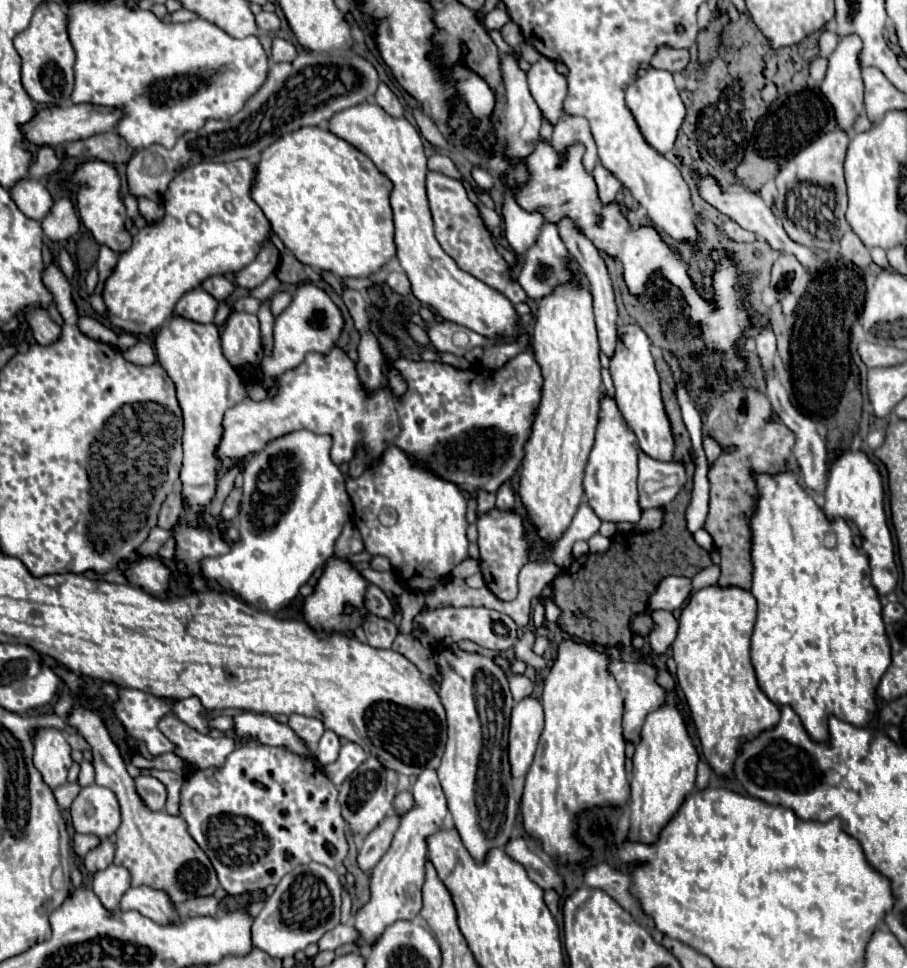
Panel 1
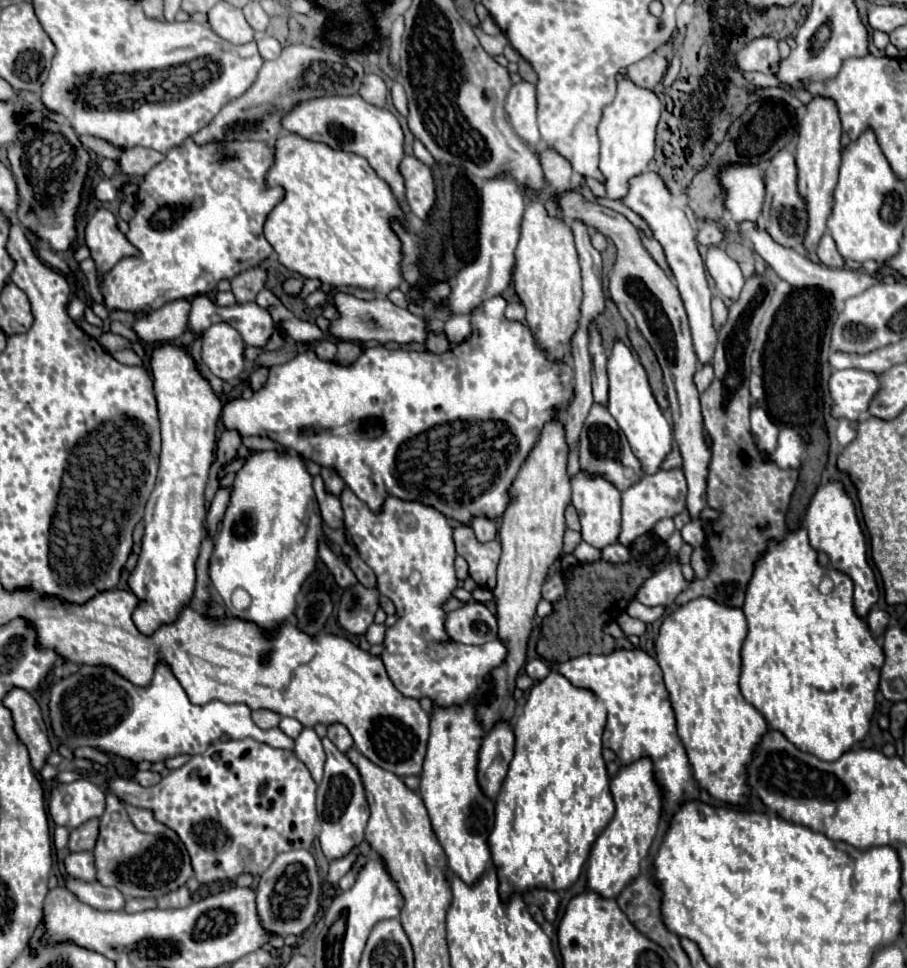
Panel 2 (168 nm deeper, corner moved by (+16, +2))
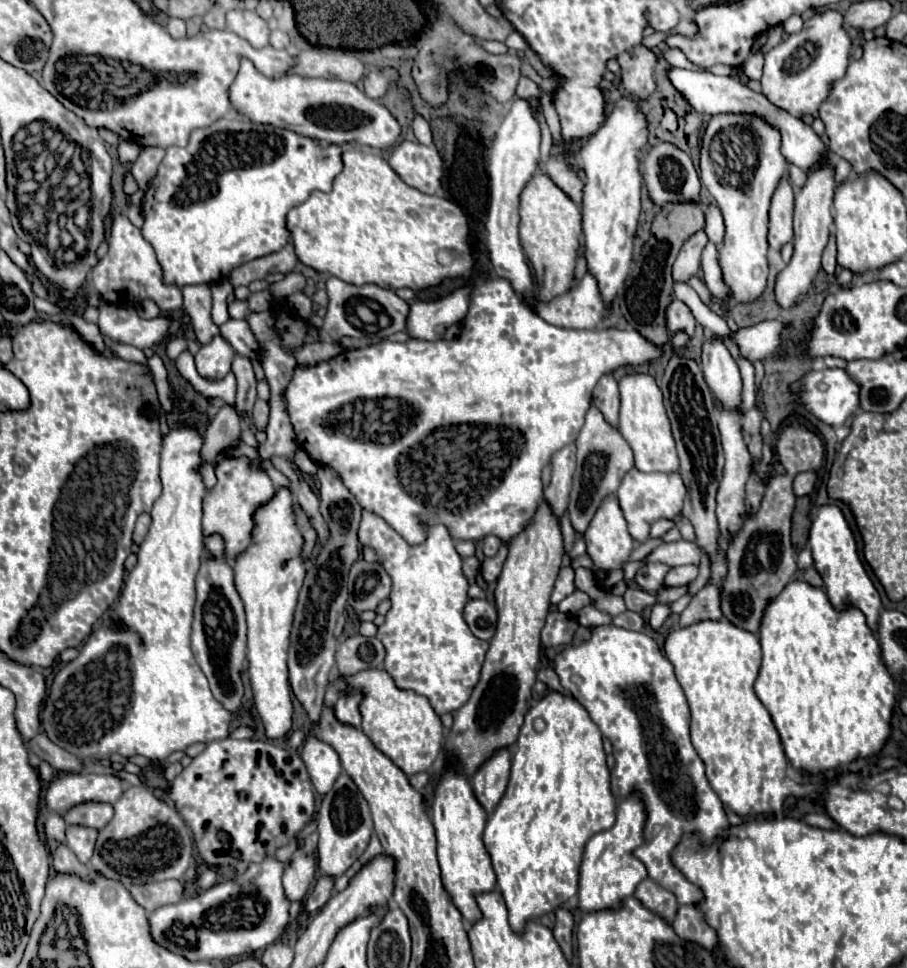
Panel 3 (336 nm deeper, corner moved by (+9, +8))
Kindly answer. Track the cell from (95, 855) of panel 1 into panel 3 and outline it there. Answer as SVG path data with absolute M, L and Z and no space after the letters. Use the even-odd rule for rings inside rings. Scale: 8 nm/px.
M83 803L65 813L69 825L83 825L101 831L113 817L113 807L109 803Z

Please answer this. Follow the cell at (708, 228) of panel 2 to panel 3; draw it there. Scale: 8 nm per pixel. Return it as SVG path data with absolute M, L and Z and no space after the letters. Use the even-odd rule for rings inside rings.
M703 229L685 241L685 245L681 247L677 261L673 265L675 281L687 281L691 275L695 275L701 269L701 251L705 249L707 241L709 241L709 237Z

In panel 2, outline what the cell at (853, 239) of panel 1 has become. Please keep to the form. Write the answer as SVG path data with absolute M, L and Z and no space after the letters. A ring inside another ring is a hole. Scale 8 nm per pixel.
M828 233L822 237L822 241L816 249L816 255L818 255L820 263L826 267L844 267L844 259L836 251L836 243L832 241L832 237Z

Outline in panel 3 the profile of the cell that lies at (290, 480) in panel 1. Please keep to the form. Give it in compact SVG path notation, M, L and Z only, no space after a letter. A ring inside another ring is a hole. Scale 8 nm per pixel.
M275 487L275 495L257 507L253 523L251 543L233 563L235 589L239 591L247 615L247 663L255 693L255 709L263 719L267 737L279 739L291 729L293 705L289 699L287 649L297 595L307 573L307 561L303 559L305 539L301 527L295 523L295 497L291 487Z

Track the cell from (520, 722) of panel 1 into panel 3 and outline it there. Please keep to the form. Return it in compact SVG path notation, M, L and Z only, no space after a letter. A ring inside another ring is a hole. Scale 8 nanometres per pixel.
M497 751L479 771L473 775L473 791L479 803L491 813L499 799L503 797L503 791L507 789L507 779L511 771L511 751Z

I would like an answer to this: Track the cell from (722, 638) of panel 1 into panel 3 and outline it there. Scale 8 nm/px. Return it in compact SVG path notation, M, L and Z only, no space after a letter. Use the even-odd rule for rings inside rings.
M721 617L719 621L703 619L689 627L671 631L665 639L665 655L675 667L675 675L691 709L691 741L705 763L707 779L719 799L729 805L737 815L767 815L779 813L787 795L801 795L799 785L787 777L787 757L781 747L779 733L773 725L769 711L753 691L755 677L761 665L759 637L751 631L735 627Z

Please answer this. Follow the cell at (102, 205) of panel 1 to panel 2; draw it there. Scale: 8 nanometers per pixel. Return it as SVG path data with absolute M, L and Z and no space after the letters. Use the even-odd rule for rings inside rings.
M98 209L90 217L86 225L86 245L96 263L98 285L120 259L138 255L138 249L120 233L116 217L108 209Z

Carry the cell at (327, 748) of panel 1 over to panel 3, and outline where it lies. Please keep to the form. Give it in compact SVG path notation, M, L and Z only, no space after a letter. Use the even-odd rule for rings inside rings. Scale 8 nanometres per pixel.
M311 735L311 737L307 737L307 741L303 745L301 757L307 765L313 787L317 789L319 795L325 795L333 787L339 773L343 771L339 755L335 753L335 749L331 745L327 745L321 739Z

